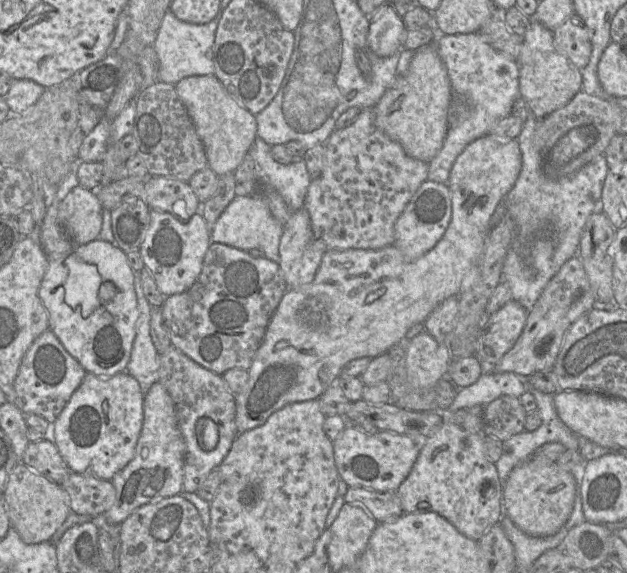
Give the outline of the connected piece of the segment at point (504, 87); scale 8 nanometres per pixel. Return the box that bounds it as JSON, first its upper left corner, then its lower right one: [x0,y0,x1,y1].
[427,32,520,184]

